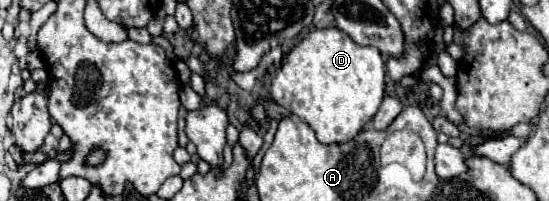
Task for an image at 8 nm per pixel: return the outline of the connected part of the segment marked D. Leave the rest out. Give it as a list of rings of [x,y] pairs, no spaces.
[[[336,27],[312,29],[270,79],[270,97],[290,113],[306,121],[318,141],[346,143],[354,139],[376,115],[384,97],[386,63],[376,47],[356,45]]]

